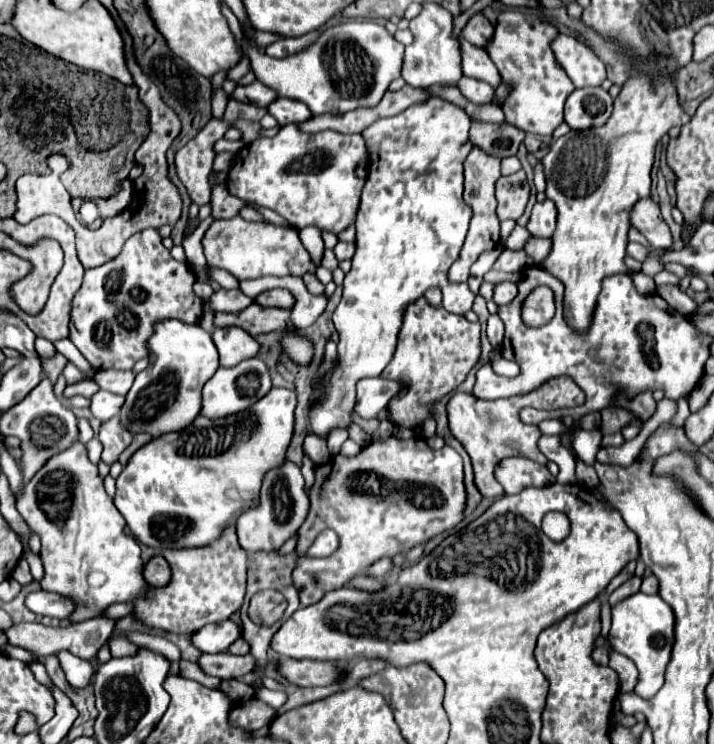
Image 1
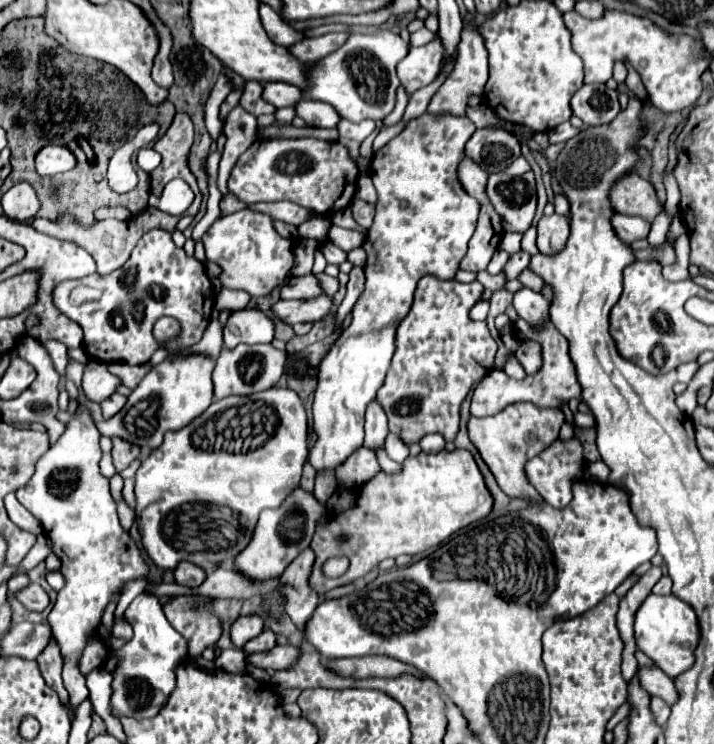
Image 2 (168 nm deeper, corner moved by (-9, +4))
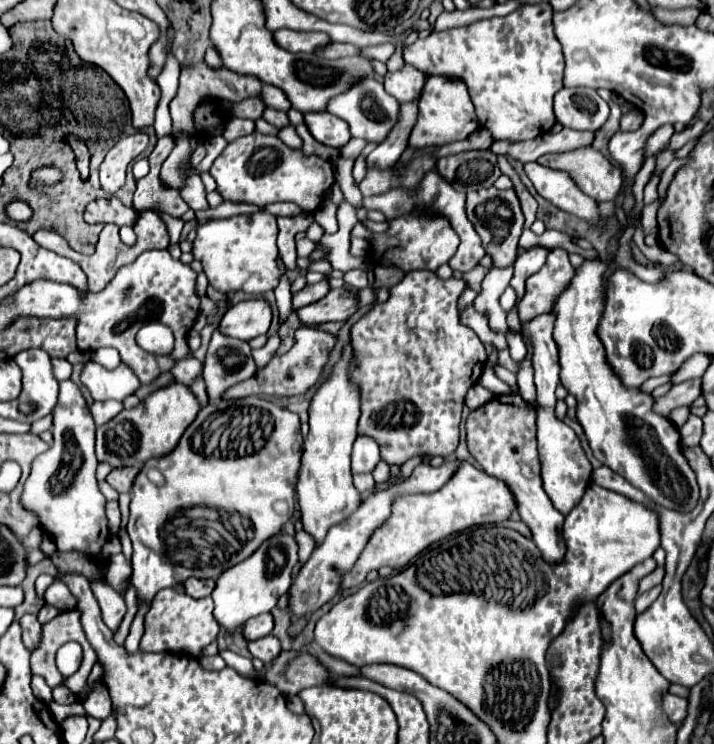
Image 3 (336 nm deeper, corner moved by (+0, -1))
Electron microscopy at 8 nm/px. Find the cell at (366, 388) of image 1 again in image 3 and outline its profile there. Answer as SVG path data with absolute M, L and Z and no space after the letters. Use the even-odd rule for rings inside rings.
M357 435L355 445L353 445L353 461L351 461L351 471L353 473L369 473L375 469L379 461L379 447L369 439L367 435Z

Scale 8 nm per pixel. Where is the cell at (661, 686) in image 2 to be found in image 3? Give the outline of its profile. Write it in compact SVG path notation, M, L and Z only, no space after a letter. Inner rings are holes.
M665 693L663 695L663 711L665 711L665 715L669 715L671 723L679 725L685 717L685 699L671 695L671 693Z

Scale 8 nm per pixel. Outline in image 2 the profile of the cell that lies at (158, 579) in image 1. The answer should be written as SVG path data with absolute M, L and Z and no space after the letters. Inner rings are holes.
M182 562L182 566L178 566L178 570L174 570L174 578L178 584L188 586L188 588L196 588L206 580L206 572L190 562Z

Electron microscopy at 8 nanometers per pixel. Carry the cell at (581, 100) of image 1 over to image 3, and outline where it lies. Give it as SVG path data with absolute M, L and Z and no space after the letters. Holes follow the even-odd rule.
M563 87L555 95L555 117L563 127L577 131L597 131L609 117L609 105L595 89Z

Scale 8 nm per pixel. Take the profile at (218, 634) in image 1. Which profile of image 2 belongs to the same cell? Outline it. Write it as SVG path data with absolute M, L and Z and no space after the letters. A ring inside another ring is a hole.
M250 614L250 616L240 616L230 630L230 638L232 642L242 648L248 640L252 640L254 636L258 636L264 630L264 618L258 614Z

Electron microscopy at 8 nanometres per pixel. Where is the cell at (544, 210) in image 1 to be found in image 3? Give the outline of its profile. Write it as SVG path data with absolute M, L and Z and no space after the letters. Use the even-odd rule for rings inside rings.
M531 247L527 251L523 251L517 261L515 261L515 275L511 279L511 287L517 291L517 299L521 299L521 295L525 293L525 279L533 273L537 273L543 265L545 259L549 255L547 247Z

